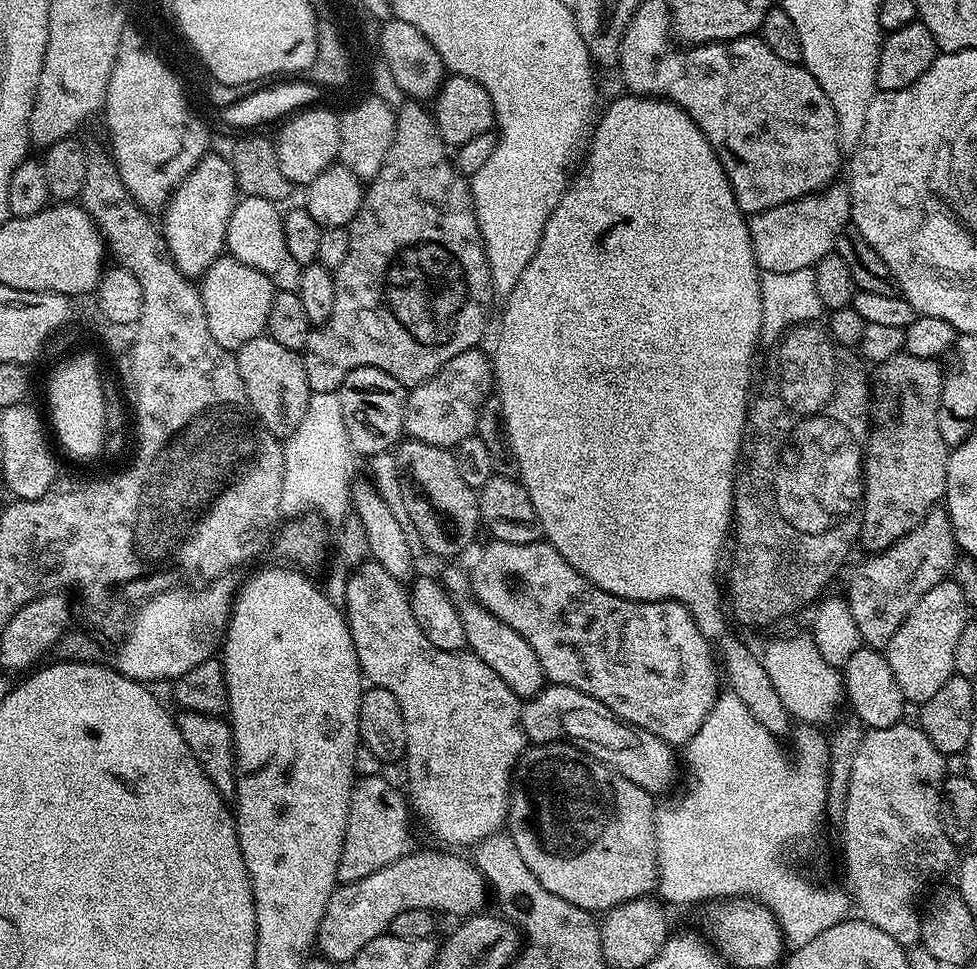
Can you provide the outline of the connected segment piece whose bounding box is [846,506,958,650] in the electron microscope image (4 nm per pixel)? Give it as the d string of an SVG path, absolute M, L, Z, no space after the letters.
M947 507L931 508L922 522L918 522L918 526L914 526L914 530L901 540L894 542L885 552L877 552L864 559L868 560L857 566L848 584L846 601L863 643L867 647L884 650L902 626L906 614L914 610L918 598L953 575L958 545Z

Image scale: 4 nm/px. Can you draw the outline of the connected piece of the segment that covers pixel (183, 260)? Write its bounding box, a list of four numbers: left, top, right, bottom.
[162,154,238,278]

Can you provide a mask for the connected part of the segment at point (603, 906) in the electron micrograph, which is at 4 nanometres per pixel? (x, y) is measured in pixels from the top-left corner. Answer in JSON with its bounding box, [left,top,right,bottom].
[506,744,658,914]

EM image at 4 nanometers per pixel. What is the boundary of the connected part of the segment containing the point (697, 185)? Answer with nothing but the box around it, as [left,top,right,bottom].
[494,95,790,738]

